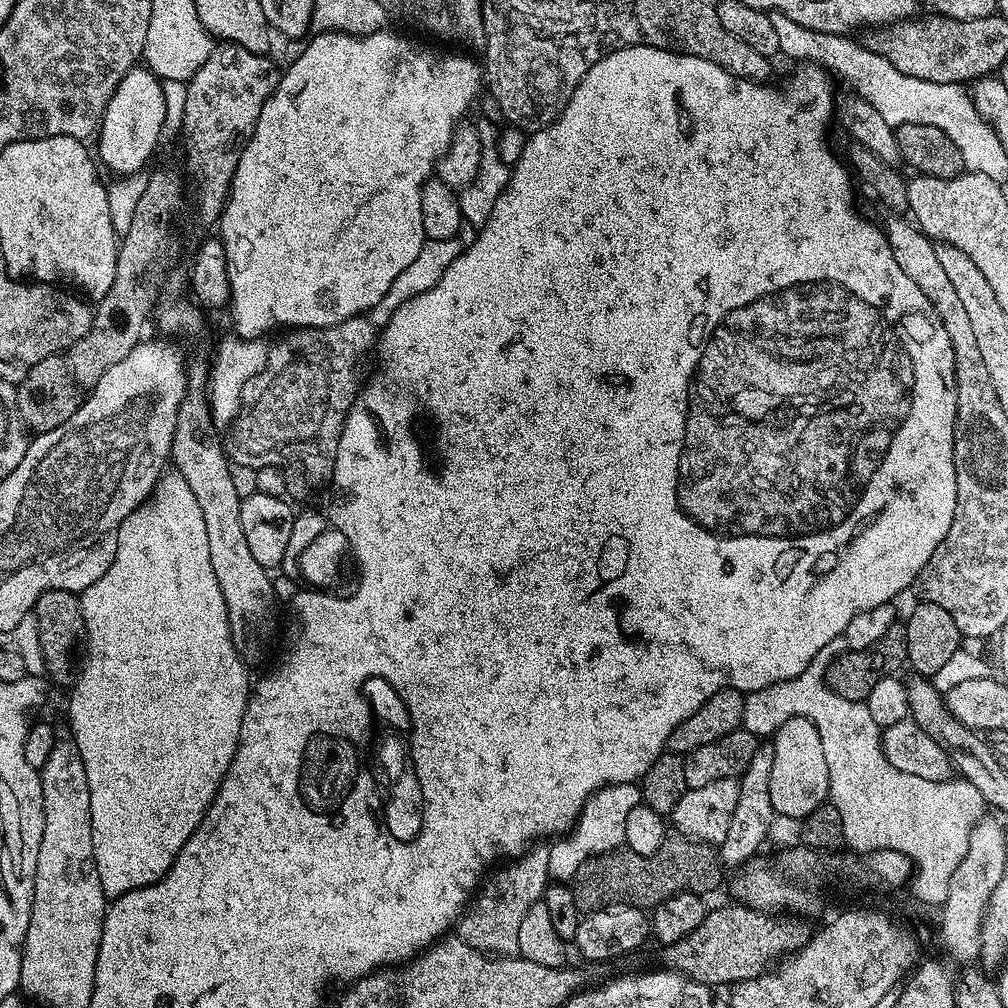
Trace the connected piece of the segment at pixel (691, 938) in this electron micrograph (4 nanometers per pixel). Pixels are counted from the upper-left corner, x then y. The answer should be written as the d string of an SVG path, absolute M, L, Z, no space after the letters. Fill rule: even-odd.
M743 902L735 903L728 904L725 908L716 908L713 912L711 909L705 915L702 926L698 926L698 930L694 930L686 938L682 938L682 942L667 945L663 949L663 967L679 972L682 976L688 976L699 984L735 986L744 980L753 980L763 976L781 958L790 956L799 948L806 946L814 935L813 929L808 929L800 920L791 920L791 915L760 912L757 908L750 908Z

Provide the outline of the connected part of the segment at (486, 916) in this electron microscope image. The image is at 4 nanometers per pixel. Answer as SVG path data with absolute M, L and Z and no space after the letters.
M533 846L523 856L497 867L481 883L474 899L461 915L458 921L460 939L479 952L501 958L515 957L518 953L518 929L522 927L522 918L526 918L530 906L541 903L544 889L550 883L549 866L547 847Z

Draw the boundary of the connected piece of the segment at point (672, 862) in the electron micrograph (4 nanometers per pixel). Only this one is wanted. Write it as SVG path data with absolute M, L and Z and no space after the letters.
M672 834L664 839L653 856L643 856L627 846L615 848L612 852L599 852L578 866L570 883L581 913L613 908L615 904L629 904L635 908L651 910L676 892L705 894L714 891L724 876L723 871L725 869L720 862L720 853L713 845Z

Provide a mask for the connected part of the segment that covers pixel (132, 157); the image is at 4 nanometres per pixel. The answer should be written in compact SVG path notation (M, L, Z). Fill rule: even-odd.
M137 66L130 69L126 74L126 78L122 78L122 82L118 82L118 86L106 106L104 116L100 120L98 129L98 137L100 136L99 163L105 169L108 167L110 171L116 172L112 174L117 177L130 176L133 172L141 171L145 167L143 164L151 158L152 151L155 150L156 143L160 140L160 135L166 132L167 123L166 98L164 97L164 85L160 77L154 75L147 66Z

